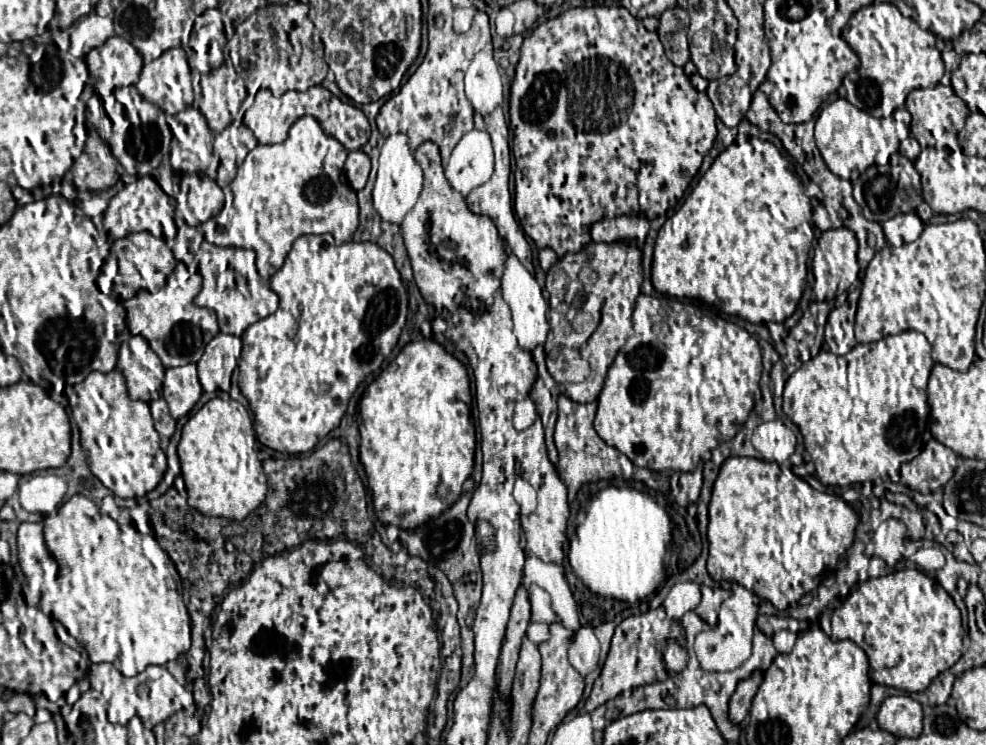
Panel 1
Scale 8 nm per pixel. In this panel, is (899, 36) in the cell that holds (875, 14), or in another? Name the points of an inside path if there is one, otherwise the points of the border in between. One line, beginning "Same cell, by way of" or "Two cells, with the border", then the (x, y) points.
Same cell, by way of (884, 11)

